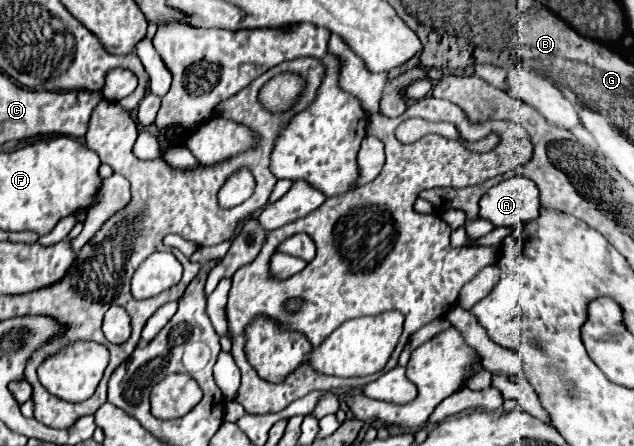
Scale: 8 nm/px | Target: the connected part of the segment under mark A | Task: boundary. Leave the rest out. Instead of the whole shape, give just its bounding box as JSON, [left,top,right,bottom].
[478,174,540,228]

